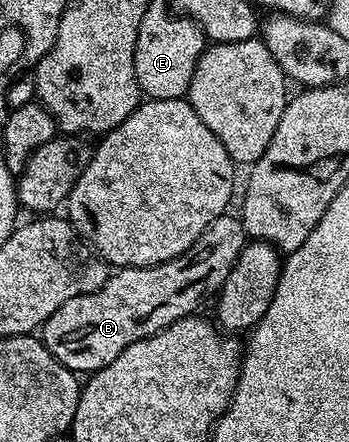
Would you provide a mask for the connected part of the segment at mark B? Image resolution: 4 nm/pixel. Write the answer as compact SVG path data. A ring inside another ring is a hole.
M223 215L217 217L211 225L176 259L168 259L159 265L148 267L132 267L131 269L118 269L111 272L110 278L95 293L88 295L76 295L64 303L49 319L42 324L40 340L46 344L48 351L64 367L68 367L79 375L89 375L108 367L124 347L132 347L140 339L148 339L156 335L164 327L176 323L181 317L191 316L194 309L206 296L217 294L222 288L224 279L228 279L228 271L236 263L240 251L248 244L246 228L237 216Z

